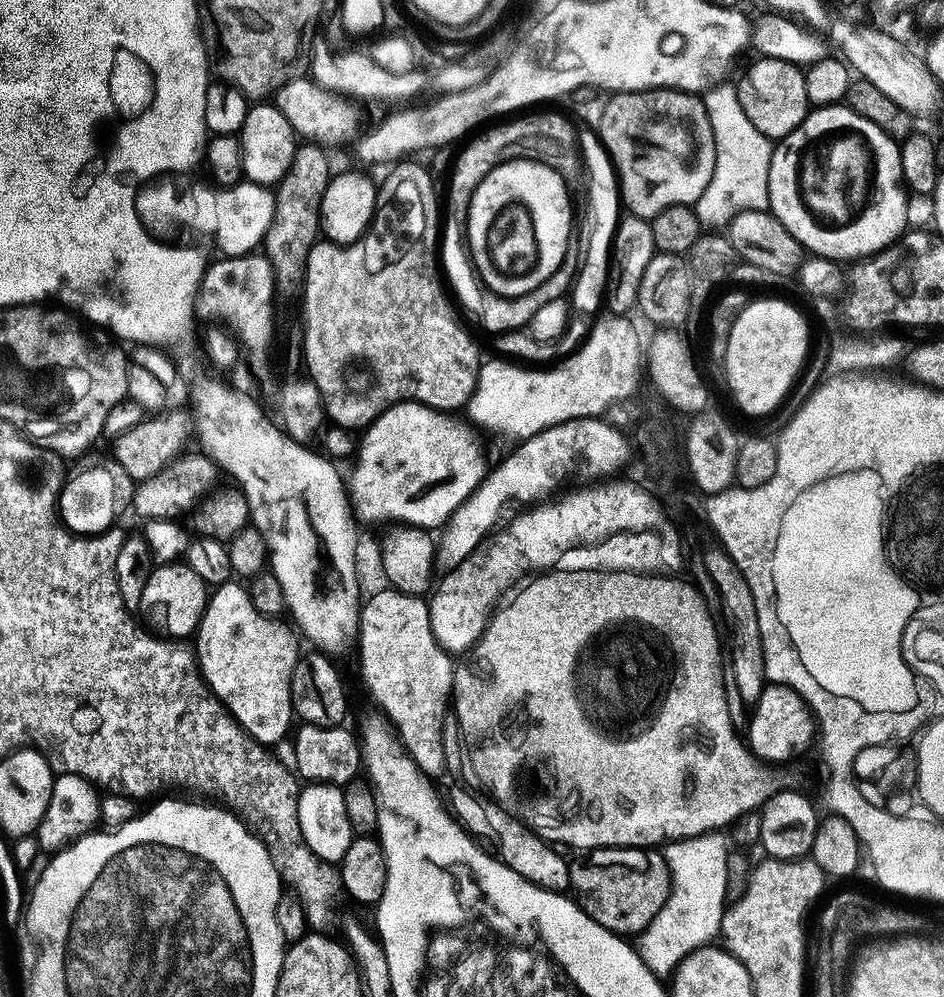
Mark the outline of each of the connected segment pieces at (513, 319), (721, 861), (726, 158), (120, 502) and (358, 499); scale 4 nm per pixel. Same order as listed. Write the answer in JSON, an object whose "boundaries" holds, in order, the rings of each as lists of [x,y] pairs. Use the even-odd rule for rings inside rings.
{"boundaries":[[[[574,248],[568,250],[558,270],[556,270],[546,282],[542,282],[536,286],[534,290],[516,297],[503,297],[484,290],[481,281],[475,274],[475,269],[472,267],[468,250],[462,254],[440,254],[440,266],[449,287],[451,288],[452,286],[464,305],[472,308],[478,301],[478,316],[483,326],[492,332],[491,335],[497,336],[505,332],[519,331],[527,327],[529,321],[532,320],[534,314],[536,314],[542,306],[547,302],[564,298],[567,295],[579,269],[580,254],[579,251],[578,254],[576,251],[578,250]]],[[[707,832],[685,840],[669,840],[662,848],[672,875],[672,892],[654,922],[639,933],[638,951],[655,976],[668,978],[692,952],[711,945],[720,936],[727,896],[727,856],[730,840],[720,832]]],[[[731,83],[708,89],[702,99],[714,130],[716,161],[714,174],[694,207],[701,225],[726,226],[739,212],[762,212],[768,208],[768,175],[774,144],[746,118],[746,110],[742,110],[742,102],[738,102],[738,94]]],[[[108,458],[101,464],[92,464],[81,472],[67,477],[60,490],[58,515],[65,528],[73,534],[99,534],[108,531],[117,523],[119,512],[129,511],[132,503],[134,482],[122,470],[115,458]]],[[[406,400],[403,404],[387,408],[363,429],[361,436],[364,437],[361,440],[359,437],[358,451],[354,456],[356,465],[352,468],[352,480],[350,476],[350,503],[363,523],[364,520],[368,524],[396,520],[392,522],[425,530],[436,530],[447,524],[452,512],[458,510],[461,502],[472,495],[486,475],[484,456],[468,430],[469,425],[463,419],[460,421],[456,418],[438,408],[427,408],[425,404]]]]}

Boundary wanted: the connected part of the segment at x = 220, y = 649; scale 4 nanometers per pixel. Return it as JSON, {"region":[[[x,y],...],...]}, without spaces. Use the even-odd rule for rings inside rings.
{"region":[[[240,582],[218,584],[211,589],[208,605],[194,633],[194,641],[196,640],[194,659],[208,689],[224,703],[224,707],[240,723],[240,727],[249,736],[253,736],[259,744],[275,746],[289,735],[293,727],[290,682],[294,674],[294,666],[302,655],[302,648],[296,645],[297,633],[291,627],[288,629],[286,625],[280,624],[284,622],[279,619],[263,616],[254,606],[247,587],[243,583],[240,583],[241,585],[236,583]]]}

